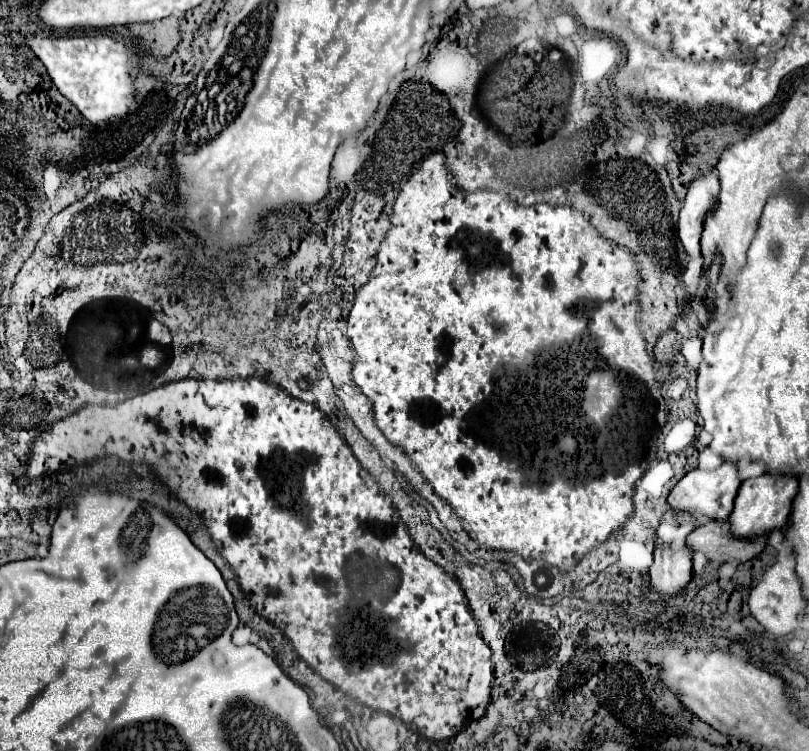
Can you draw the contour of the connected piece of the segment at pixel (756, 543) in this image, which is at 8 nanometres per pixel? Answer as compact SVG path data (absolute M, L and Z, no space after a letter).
M709 520L707 524L695 528L687 536L687 548L691 552L705 554L711 562L747 562L755 558L765 548L767 538L759 540L739 540L733 534L729 534L727 526L715 520Z

